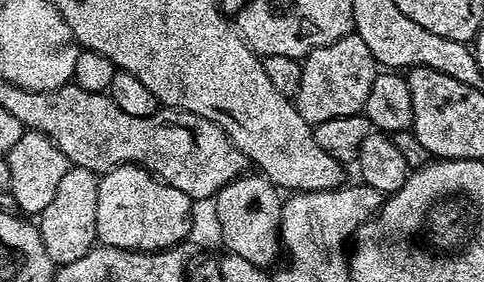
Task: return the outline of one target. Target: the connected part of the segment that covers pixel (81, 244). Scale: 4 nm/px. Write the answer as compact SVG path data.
M74 165L59 182L51 204L39 214L39 228L43 247L47 247L47 255L51 255L54 266L75 263L75 259L83 259L87 251L98 244L95 214L99 212L99 177L87 167Z

